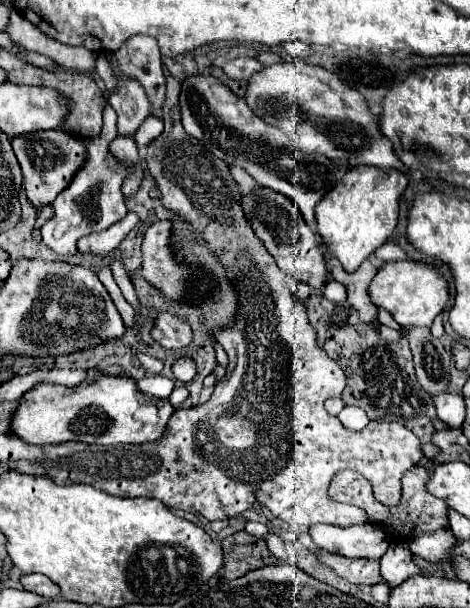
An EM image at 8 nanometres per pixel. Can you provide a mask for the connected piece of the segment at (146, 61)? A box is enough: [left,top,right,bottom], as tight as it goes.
[116,36,164,114]

